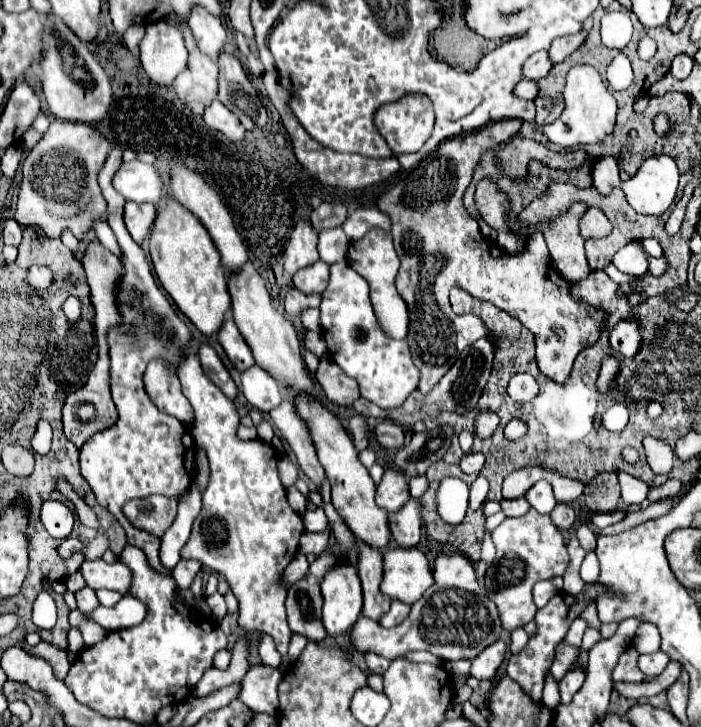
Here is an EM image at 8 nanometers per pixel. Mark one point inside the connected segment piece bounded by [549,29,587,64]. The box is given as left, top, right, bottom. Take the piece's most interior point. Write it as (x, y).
(562, 46)

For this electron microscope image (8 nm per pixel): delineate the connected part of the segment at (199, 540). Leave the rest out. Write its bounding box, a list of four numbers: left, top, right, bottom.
[179,356,303,656]

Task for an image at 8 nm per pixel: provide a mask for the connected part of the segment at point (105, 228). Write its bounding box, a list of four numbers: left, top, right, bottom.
[93,220,121,256]

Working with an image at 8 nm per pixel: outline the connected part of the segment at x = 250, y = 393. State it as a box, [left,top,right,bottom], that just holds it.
[241,364,283,414]

